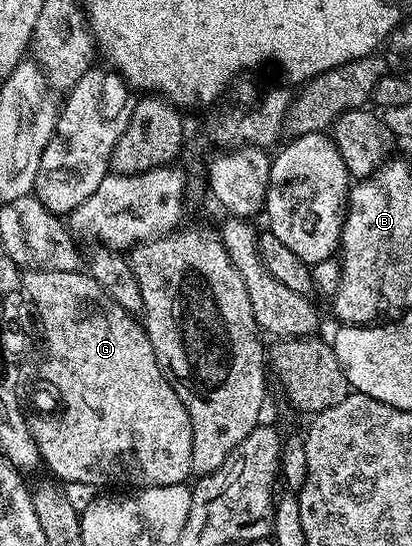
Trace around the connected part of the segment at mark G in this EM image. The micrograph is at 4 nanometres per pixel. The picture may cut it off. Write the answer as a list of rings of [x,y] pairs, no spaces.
[[[30,269],[22,277],[22,293],[25,298],[32,300],[36,313],[40,316],[40,325],[44,328],[42,344],[50,347],[52,357],[56,357],[56,365],[52,365],[52,381],[60,385],[60,393],[64,393],[64,401],[72,405],[64,417],[52,417],[49,421],[40,421],[38,429],[33,431],[32,437],[40,452],[40,459],[45,469],[57,482],[72,485],[124,485],[120,487],[147,487],[149,485],[182,485],[193,476],[192,472],[192,428],[190,415],[178,399],[178,391],[170,387],[166,375],[162,375],[162,367],[158,367],[158,359],[154,355],[154,347],[150,343],[143,324],[133,314],[128,313],[89,276],[87,272],[77,271],[42,271]]]

